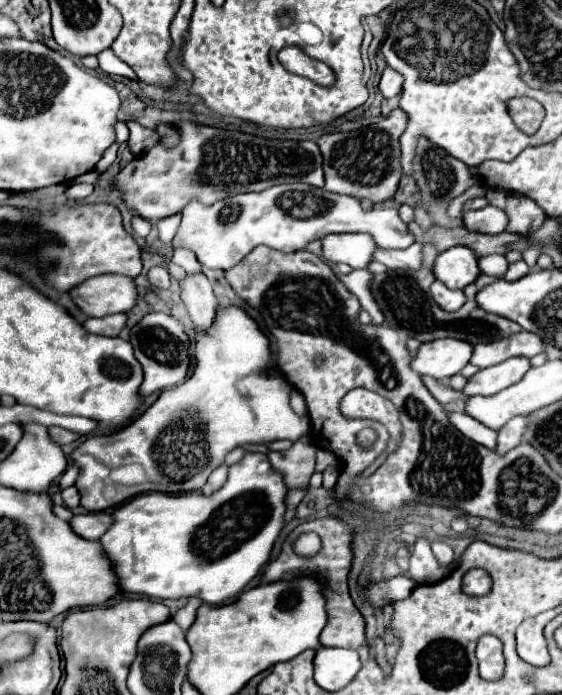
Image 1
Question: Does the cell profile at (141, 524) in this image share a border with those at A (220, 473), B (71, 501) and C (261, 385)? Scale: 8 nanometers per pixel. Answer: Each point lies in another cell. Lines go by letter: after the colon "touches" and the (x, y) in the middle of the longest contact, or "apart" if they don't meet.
A: touches (219, 488)
B: apart
C: touches (172, 493)

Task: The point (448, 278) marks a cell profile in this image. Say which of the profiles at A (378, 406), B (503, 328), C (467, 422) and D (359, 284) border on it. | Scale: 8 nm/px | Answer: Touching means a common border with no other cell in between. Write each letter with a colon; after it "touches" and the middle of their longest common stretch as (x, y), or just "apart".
A: apart
B: touches (432, 267)
C: apart
D: apart

